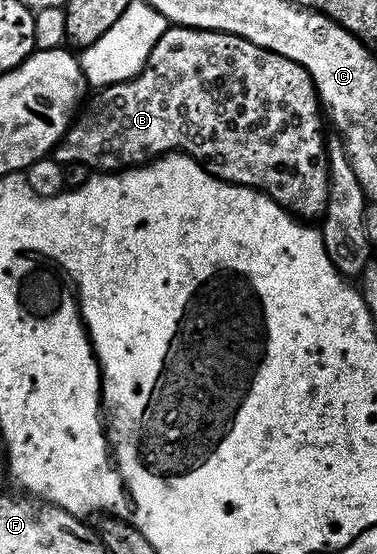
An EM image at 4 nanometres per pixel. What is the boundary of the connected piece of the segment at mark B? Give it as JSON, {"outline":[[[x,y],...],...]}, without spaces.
{"outline":[[[169,27],[154,43],[150,55],[144,64],[144,70],[136,77],[122,83],[105,85],[97,88],[96,93],[79,110],[78,116],[68,126],[64,137],[54,150],[54,156],[61,165],[84,165],[89,171],[100,173],[118,173],[126,169],[134,169],[143,165],[149,158],[155,159],[161,155],[187,155],[196,160],[206,173],[212,174],[218,181],[228,181],[231,185],[246,185],[249,189],[258,189],[268,197],[274,198],[282,208],[291,211],[297,218],[319,218],[325,212],[328,201],[328,153],[325,149],[325,122],[322,120],[322,106],[316,96],[316,87],[312,77],[298,63],[286,59],[269,49],[258,47],[241,37],[234,37],[230,33],[223,33],[217,29],[186,29],[183,27]]]}

